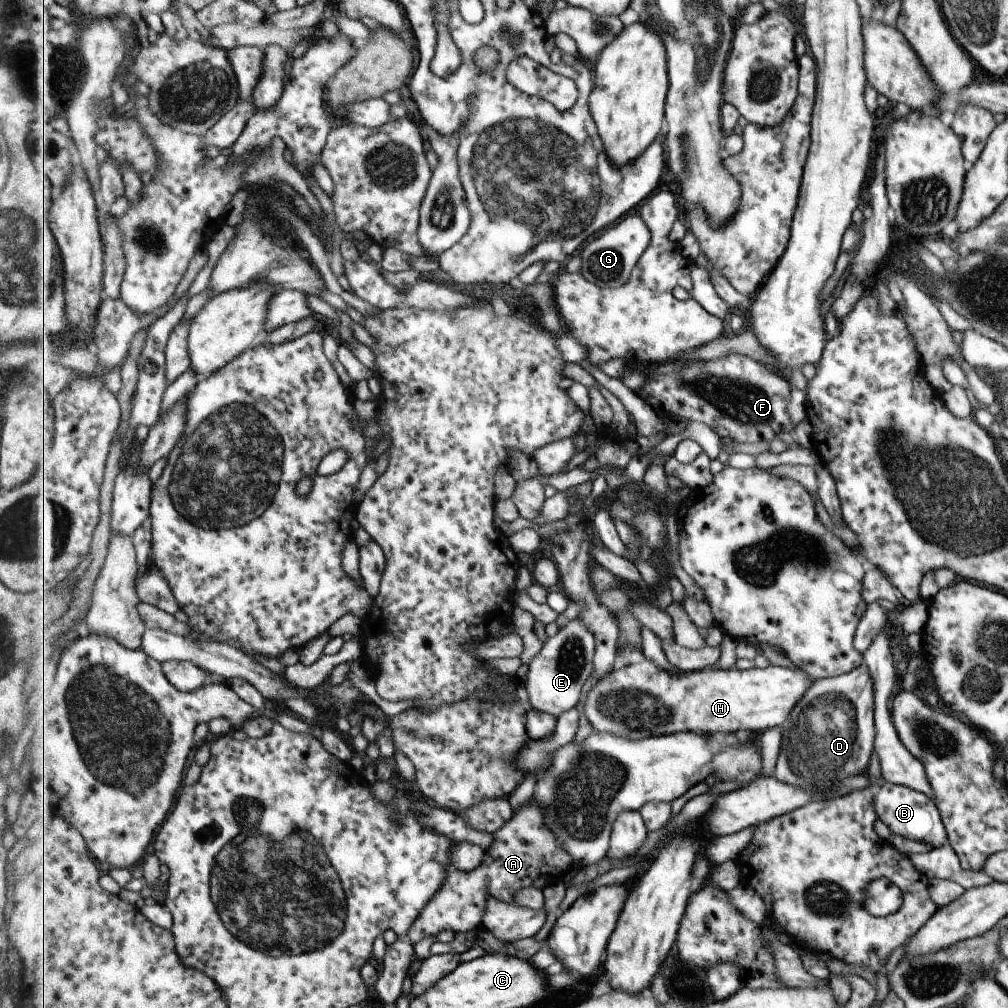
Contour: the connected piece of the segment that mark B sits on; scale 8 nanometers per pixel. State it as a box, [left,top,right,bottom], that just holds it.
[872,782,946,848]

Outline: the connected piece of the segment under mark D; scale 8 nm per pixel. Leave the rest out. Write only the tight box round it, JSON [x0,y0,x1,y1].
[773,663,874,793]

